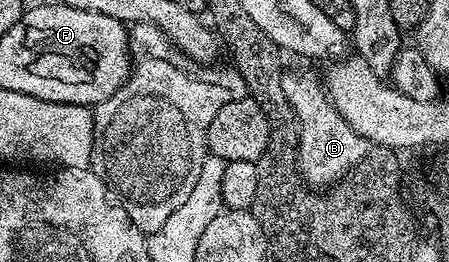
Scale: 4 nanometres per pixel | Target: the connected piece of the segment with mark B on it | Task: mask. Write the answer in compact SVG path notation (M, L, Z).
M285 69L282 92L286 92L292 111L296 114L300 140L296 149L296 165L300 177L313 188L327 188L341 182L368 155L370 143L354 128L350 128L346 120L342 120L328 96L321 75L319 78L312 70Z

